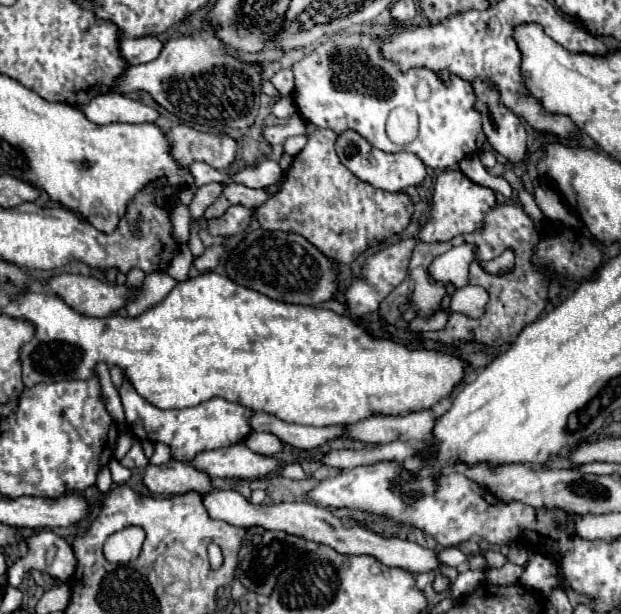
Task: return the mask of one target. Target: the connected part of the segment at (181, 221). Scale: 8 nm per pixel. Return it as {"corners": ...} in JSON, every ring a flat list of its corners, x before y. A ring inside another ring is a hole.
{"corners":[[176,205,176,211,172,211,172,227,176,227,176,239,180,239,180,243,188,243,190,211,186,205]]}

